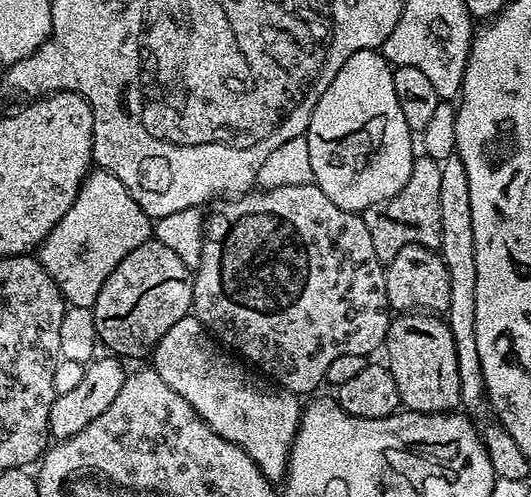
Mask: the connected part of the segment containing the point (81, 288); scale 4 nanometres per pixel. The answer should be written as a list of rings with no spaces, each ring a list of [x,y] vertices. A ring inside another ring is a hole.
[[[99,168],[93,169],[80,187],[80,197],[74,200],[70,212],[58,220],[58,224],[46,236],[46,240],[38,247],[40,263],[50,272],[54,284],[64,294],[65,303],[91,308],[102,290],[102,286],[114,268],[118,267],[128,253],[133,252],[140,244],[147,241],[153,233],[154,226],[144,210],[128,194],[127,188],[118,180],[116,174]]]

